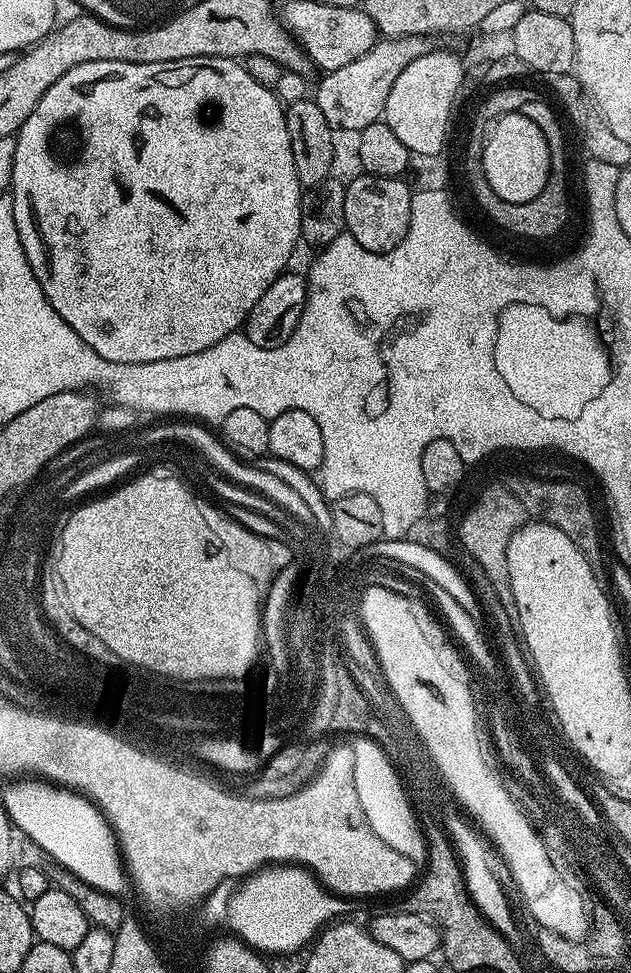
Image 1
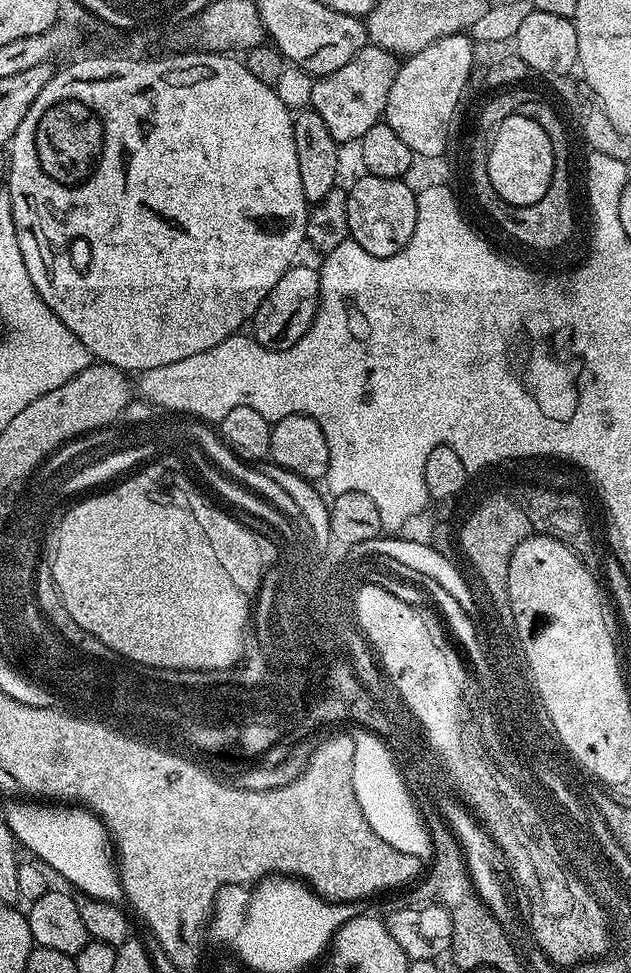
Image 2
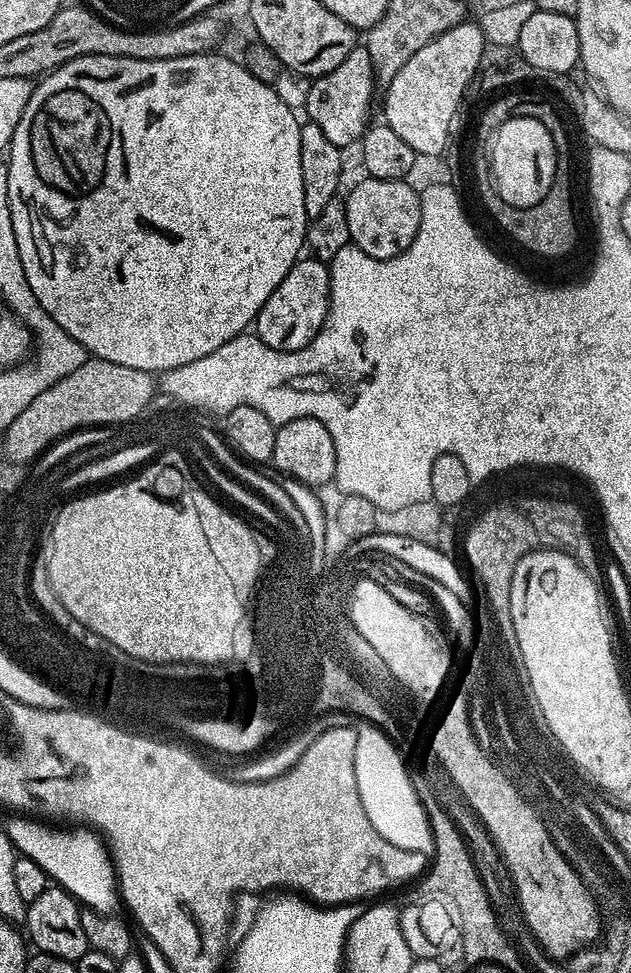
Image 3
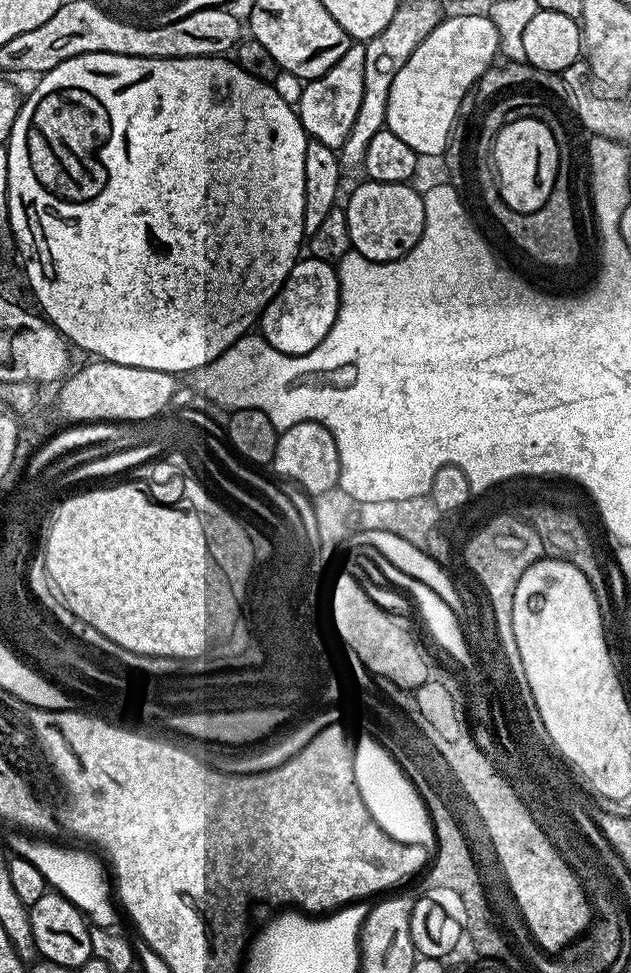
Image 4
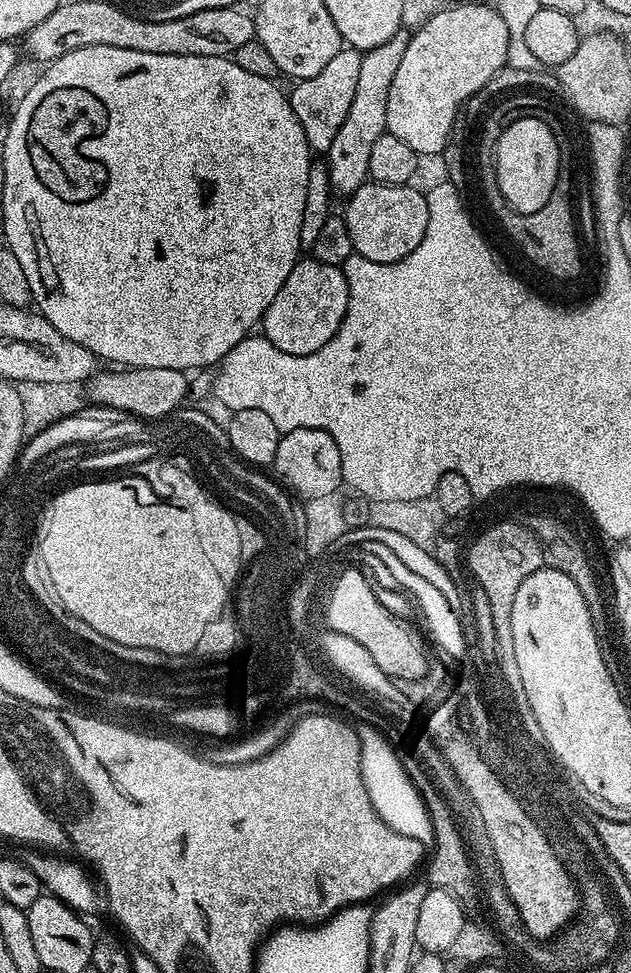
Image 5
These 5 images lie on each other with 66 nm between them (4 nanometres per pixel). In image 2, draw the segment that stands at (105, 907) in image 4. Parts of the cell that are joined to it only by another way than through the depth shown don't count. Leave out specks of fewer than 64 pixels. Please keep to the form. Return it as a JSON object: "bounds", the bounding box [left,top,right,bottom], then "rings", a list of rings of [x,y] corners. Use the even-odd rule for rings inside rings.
{"bounds":[2,800,125,905],"rings":[[[14,800],[2,818],[24,849],[28,848],[45,867],[58,872],[81,895],[121,905],[125,901],[111,835],[100,817],[82,806],[41,804],[36,800]]]}

